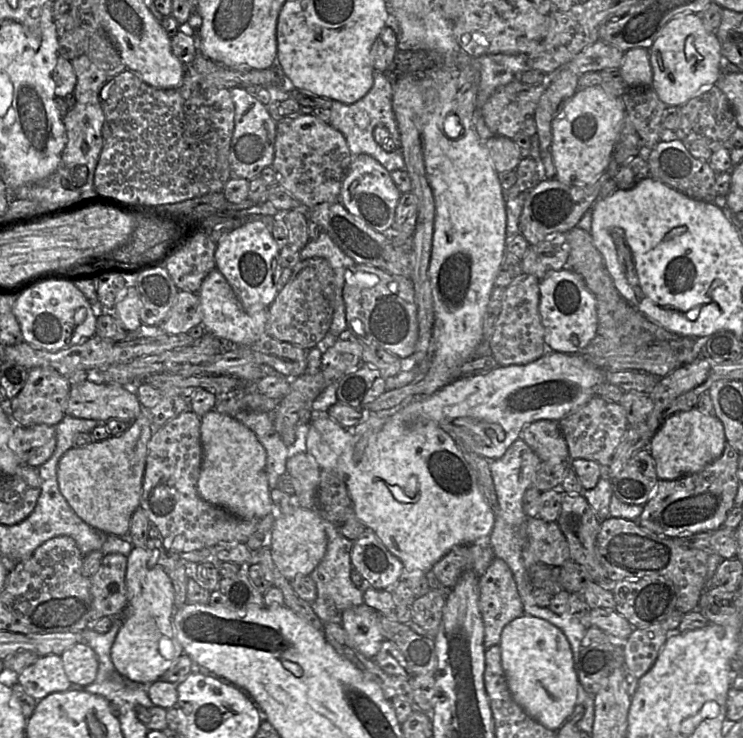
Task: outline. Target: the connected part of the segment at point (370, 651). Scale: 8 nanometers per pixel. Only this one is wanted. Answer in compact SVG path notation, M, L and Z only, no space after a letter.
M365 603L343 612L342 626L350 641L369 659L379 652L385 639L381 631L380 615L383 614Z

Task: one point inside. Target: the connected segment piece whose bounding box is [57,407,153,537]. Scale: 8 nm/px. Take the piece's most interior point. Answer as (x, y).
(102, 482)

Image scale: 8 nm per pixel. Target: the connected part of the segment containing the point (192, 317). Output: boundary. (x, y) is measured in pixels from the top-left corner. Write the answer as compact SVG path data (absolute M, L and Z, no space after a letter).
M179 290L176 303L167 317L157 326L165 334L185 334L192 327L202 324L202 311L198 293Z

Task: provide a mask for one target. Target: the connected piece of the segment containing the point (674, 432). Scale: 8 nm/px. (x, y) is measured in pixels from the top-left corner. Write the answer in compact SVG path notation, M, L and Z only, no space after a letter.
M697 407L676 412L667 417L649 444L658 479L676 480L695 474L719 458L726 444L722 422L715 416L703 413Z

